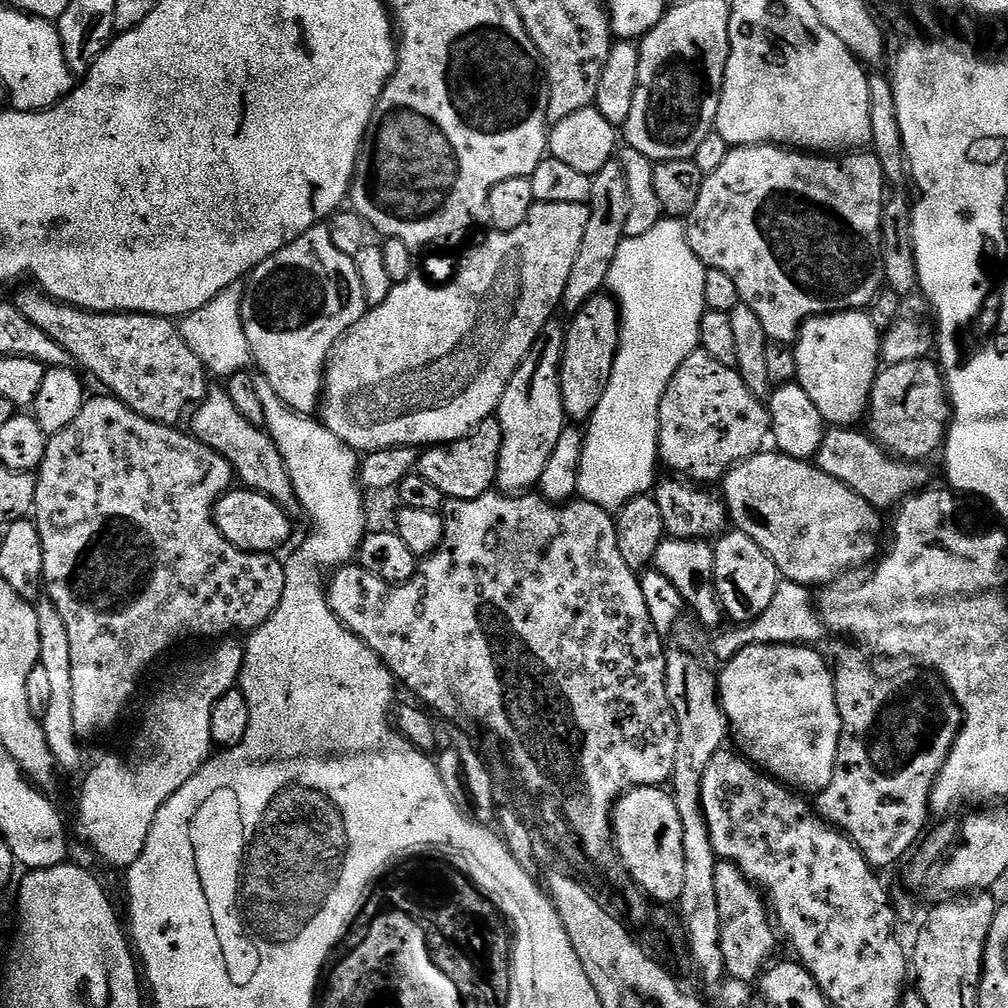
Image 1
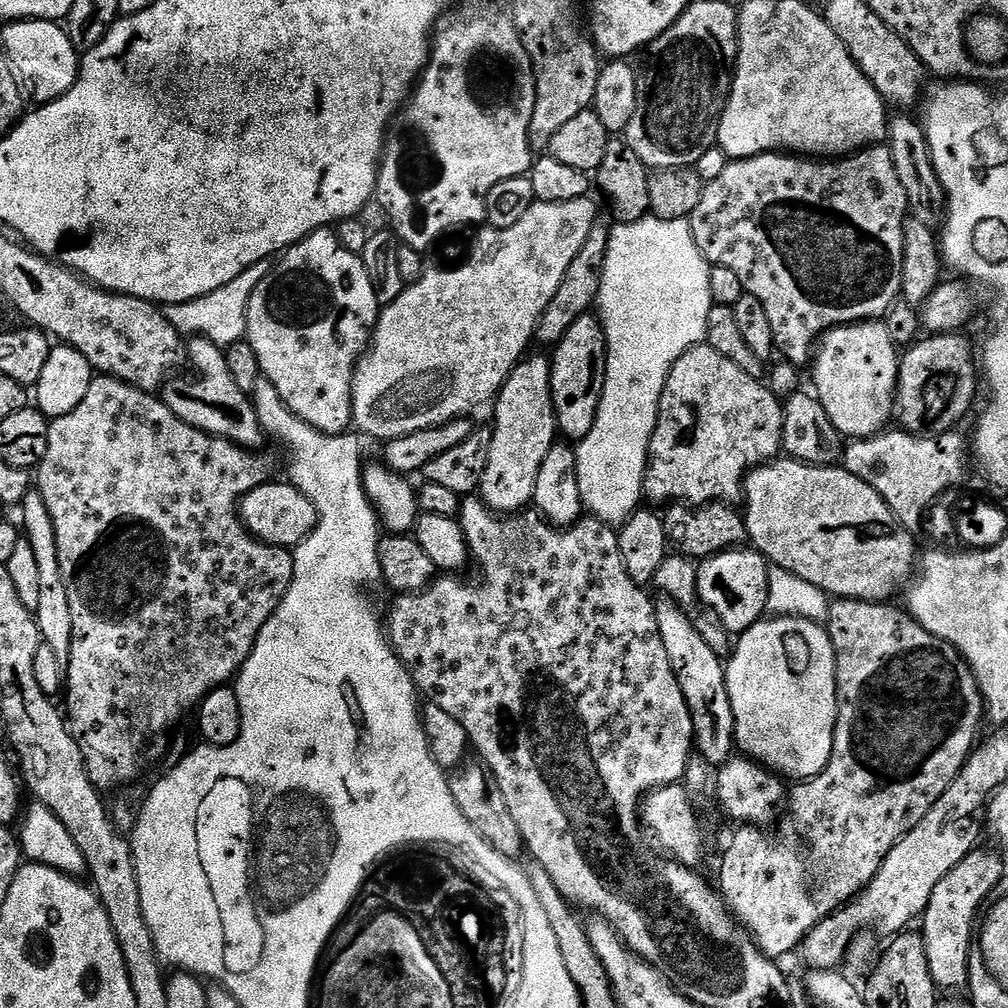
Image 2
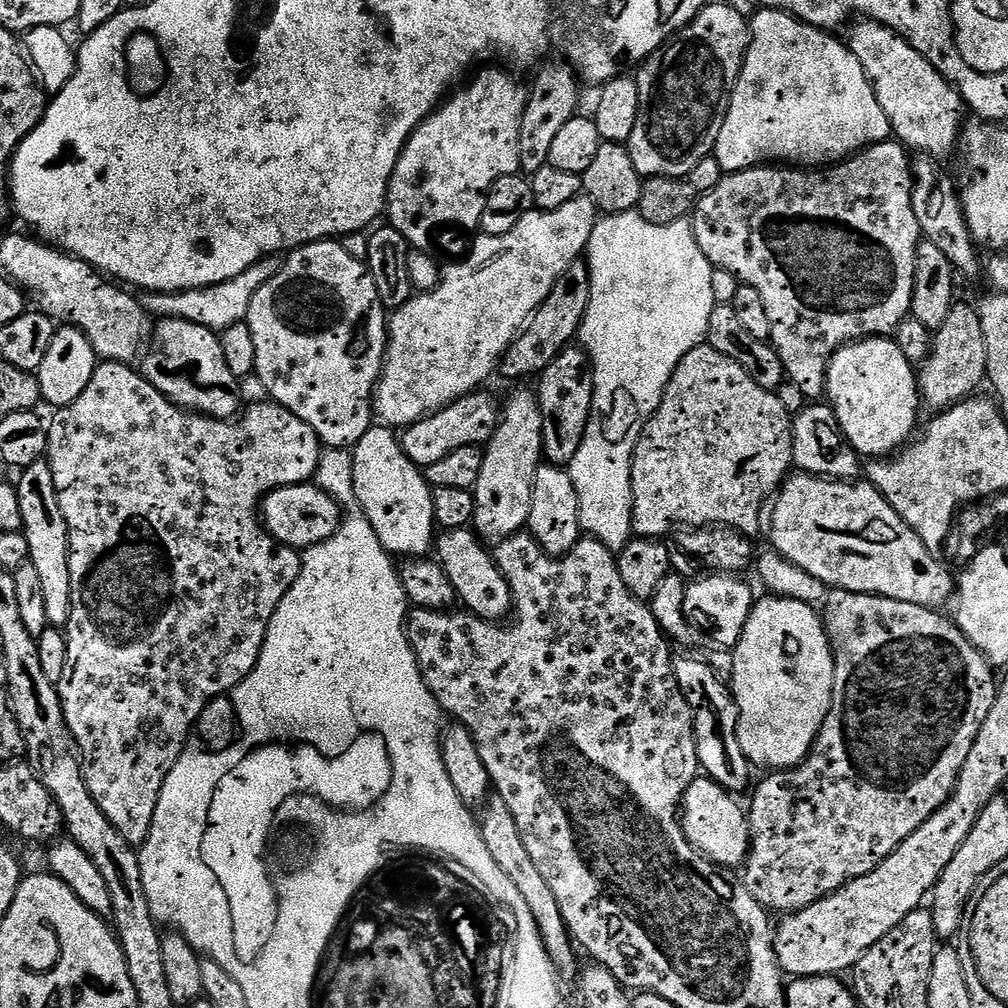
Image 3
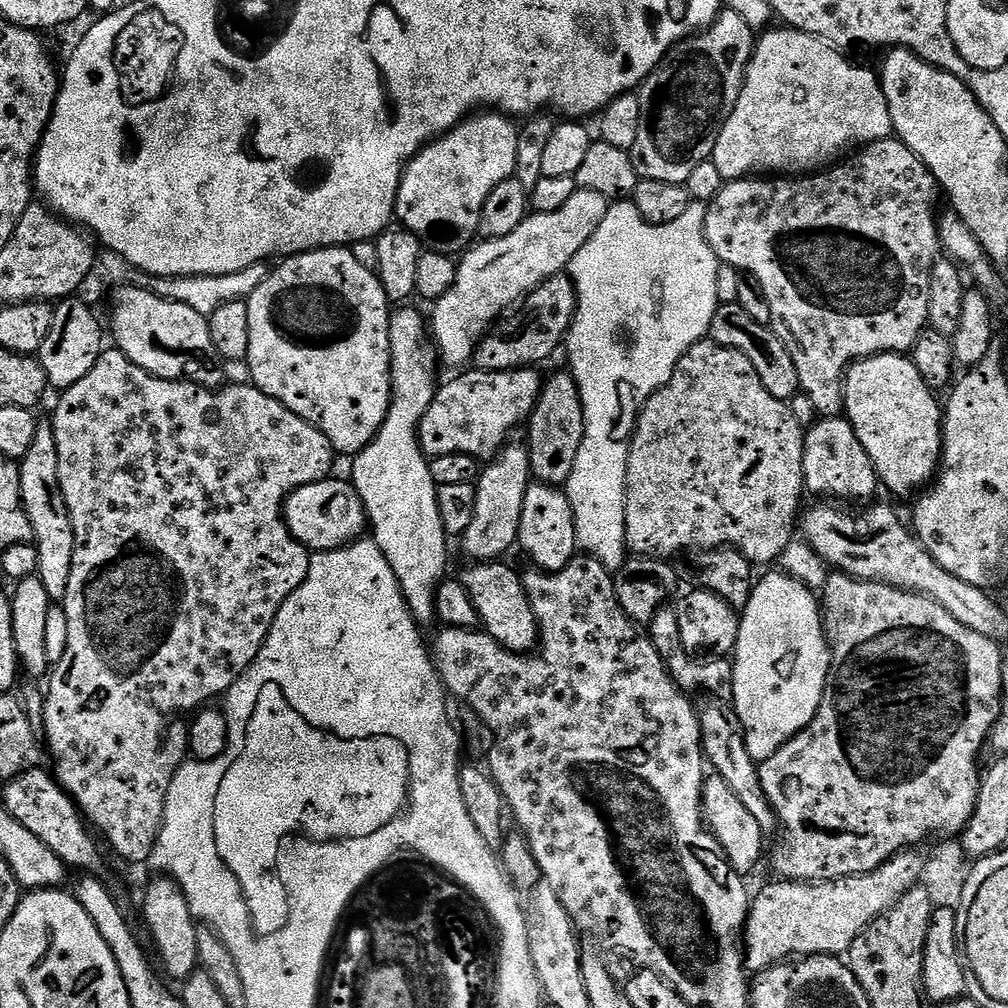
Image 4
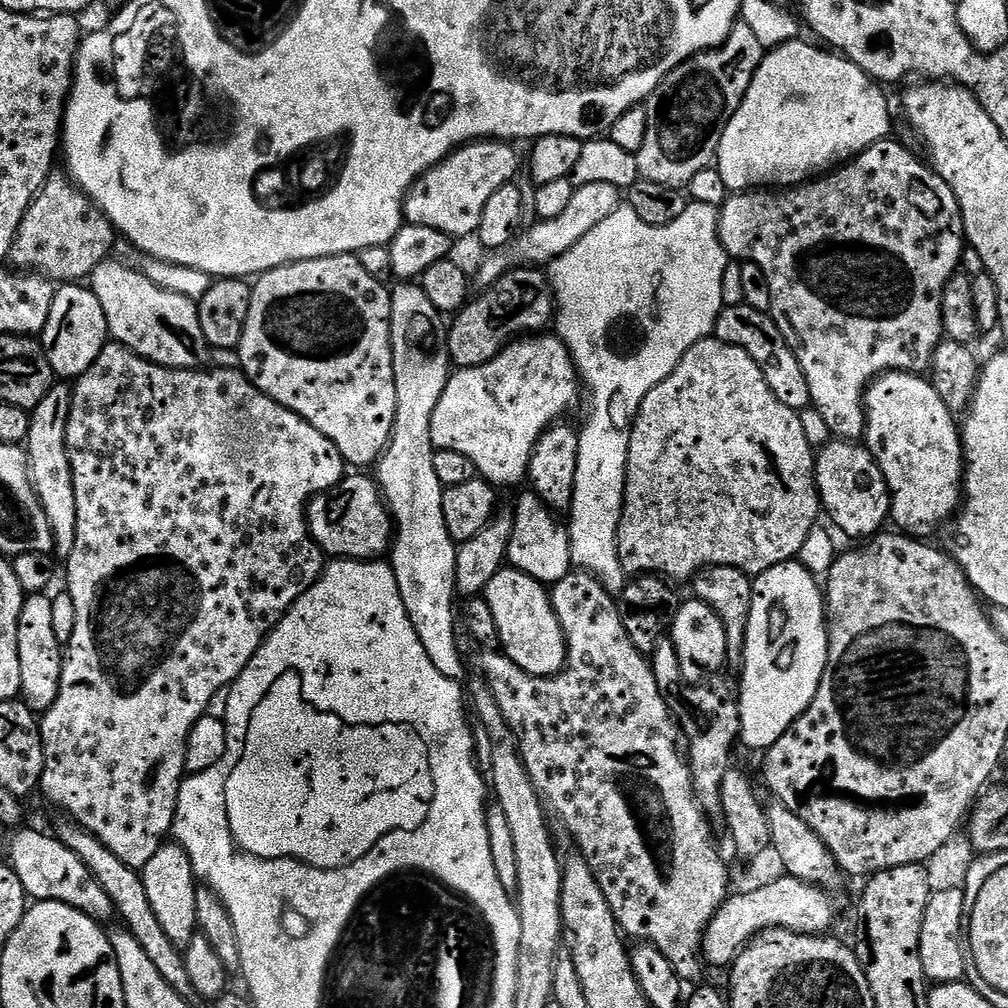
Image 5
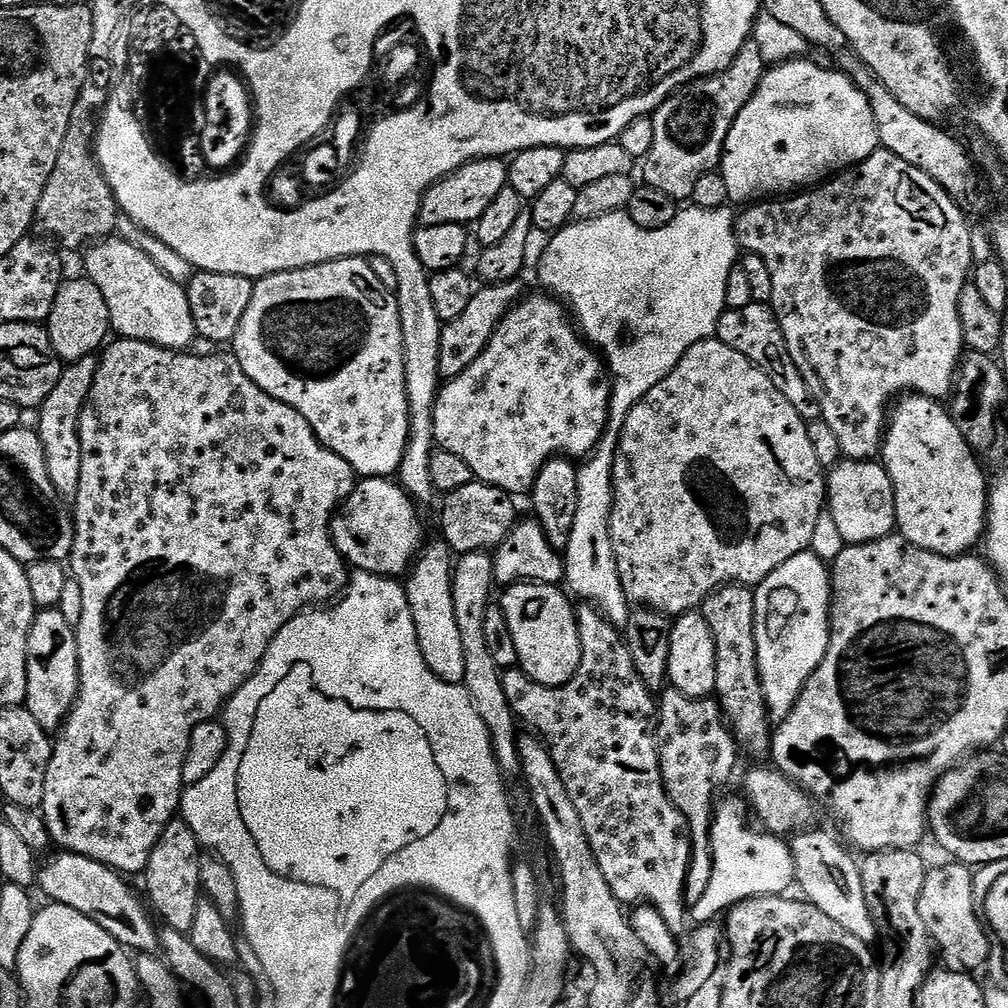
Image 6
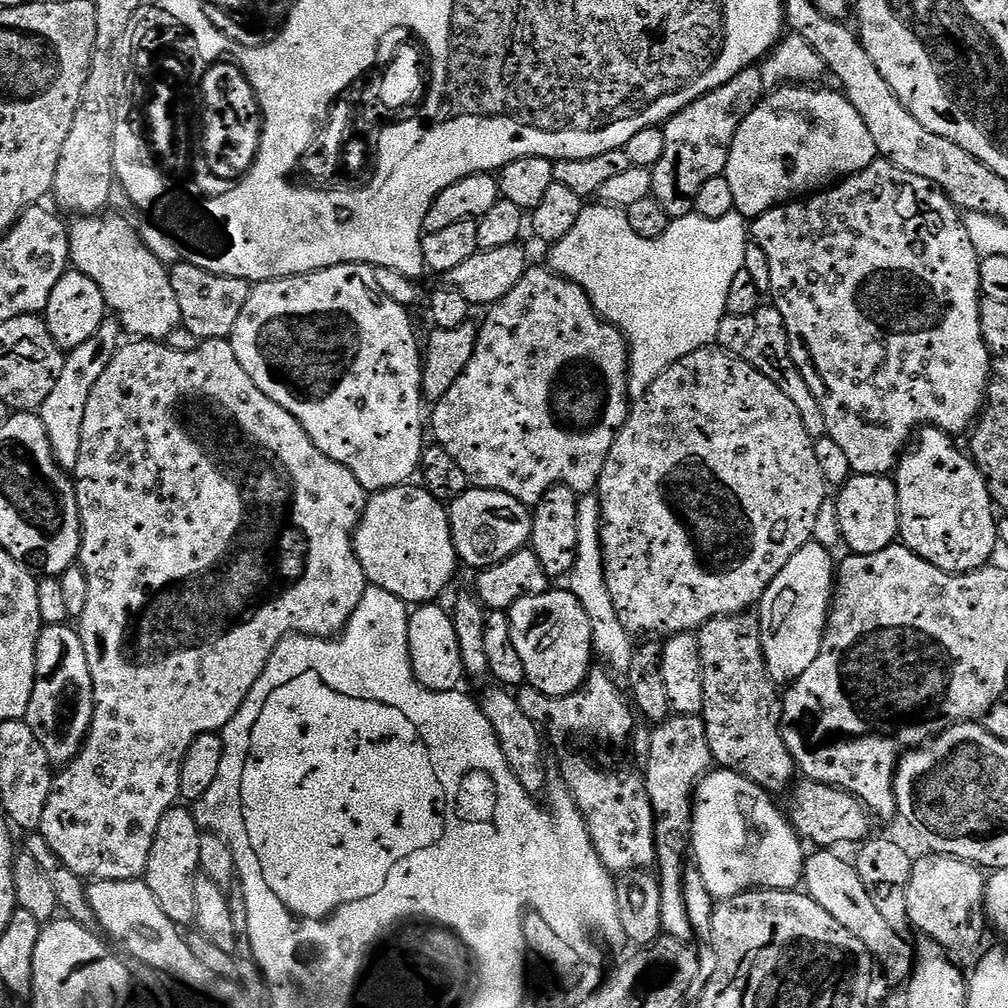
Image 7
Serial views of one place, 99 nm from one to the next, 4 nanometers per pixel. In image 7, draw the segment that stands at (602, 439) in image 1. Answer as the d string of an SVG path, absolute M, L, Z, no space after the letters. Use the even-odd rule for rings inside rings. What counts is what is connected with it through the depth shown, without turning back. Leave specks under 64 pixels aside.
M596 202L593 208L592 205L586 206L582 210L582 214L578 214L578 222L574 222L574 226L571 227L570 234L566 234L566 238L562 238L558 243L551 245L552 264L550 263L550 268L558 275L565 276L567 280L573 280L578 286L582 286L582 290L590 298L593 306L596 307L597 314L603 316L608 323L619 328L620 333L624 335L624 339L628 342L628 394L629 397L635 398L646 394L646 390L652 385L654 378L658 378L667 368L674 366L674 362L686 358L686 354L694 354L694 350L716 344L718 326L728 311L726 294L730 294L730 282L734 282L735 276L744 270L746 246L749 242L749 225L746 223L745 217L735 210L726 214L724 218L714 218L713 220L695 214L677 216L669 223L668 229L658 239L647 240L638 234L634 234L634 230L630 230L627 211L603 202ZM584 494L578 500L578 558L570 573L570 591L580 599L586 614L590 614L593 633L605 632L608 635L607 663L627 673L634 647L634 636L618 622L618 610L614 610L614 602L610 598L610 590L606 590L606 574L604 573L604 555L600 545L600 498L596 494Z

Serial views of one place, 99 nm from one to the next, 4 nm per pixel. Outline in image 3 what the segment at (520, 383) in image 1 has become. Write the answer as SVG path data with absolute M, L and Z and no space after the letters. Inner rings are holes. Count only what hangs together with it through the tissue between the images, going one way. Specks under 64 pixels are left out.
M535 391L516 392L508 401L503 401L496 429L491 440L484 448L482 474L478 474L478 482L474 489L476 497L476 518L474 531L481 541L499 542L510 538L515 532L521 531L530 518L530 490L534 486L534 474L542 463L542 416L536 401Z

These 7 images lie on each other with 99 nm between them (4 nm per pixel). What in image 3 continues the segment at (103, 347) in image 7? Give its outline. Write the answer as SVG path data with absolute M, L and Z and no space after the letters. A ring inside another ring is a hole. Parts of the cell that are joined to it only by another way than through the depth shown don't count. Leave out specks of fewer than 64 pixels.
M47 459L39 460L19 473L20 481L14 487L18 494L18 510L22 510L22 529L30 542L28 563L33 564L42 581L46 618L53 628L63 629L70 618L70 538L62 506L58 506L58 490L54 490L54 474Z

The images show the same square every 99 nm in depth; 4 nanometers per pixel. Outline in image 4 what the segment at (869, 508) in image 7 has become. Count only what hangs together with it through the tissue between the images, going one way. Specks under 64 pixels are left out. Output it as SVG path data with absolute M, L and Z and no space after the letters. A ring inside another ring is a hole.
M820 418L805 431L804 486L811 495L813 492L816 498L831 498L836 502L868 502L873 499L871 496L875 494L876 488L878 489L876 471L870 462L870 454L862 450L862 442L858 442L847 419Z

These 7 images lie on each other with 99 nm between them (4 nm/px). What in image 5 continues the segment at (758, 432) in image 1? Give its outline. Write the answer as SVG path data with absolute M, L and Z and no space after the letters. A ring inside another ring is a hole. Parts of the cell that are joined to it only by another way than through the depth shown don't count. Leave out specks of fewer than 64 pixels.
M715 338L700 340L678 362L674 374L646 398L642 398L642 406L636 415L636 421L632 423L630 434L630 450L628 451L628 465L626 466L626 486L624 487L624 509L620 525L616 531L616 545L618 546L618 558L622 562L625 573L635 578L645 574L655 574L669 581L691 581L702 568L710 566L730 566L740 568L749 576L755 578L761 576L766 570L774 566L784 564L787 560L796 560L802 550L803 543L813 527L821 519L820 495L816 489L816 458L810 442L806 442L806 434L802 431L800 413L790 410L770 390L770 386L762 378L762 370L758 370L758 362L746 354L738 346L730 346L726 342Z

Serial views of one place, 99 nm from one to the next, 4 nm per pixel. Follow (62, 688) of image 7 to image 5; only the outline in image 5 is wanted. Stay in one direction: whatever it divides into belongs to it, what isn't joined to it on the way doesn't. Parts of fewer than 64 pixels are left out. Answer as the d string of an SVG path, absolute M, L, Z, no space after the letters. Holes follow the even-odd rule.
M32 594L22 606L22 614L18 618L18 666L22 666L22 686L20 696L33 712L43 714L50 706L54 706L54 698L58 698L64 653L58 637L54 635L54 606L52 596L48 594Z

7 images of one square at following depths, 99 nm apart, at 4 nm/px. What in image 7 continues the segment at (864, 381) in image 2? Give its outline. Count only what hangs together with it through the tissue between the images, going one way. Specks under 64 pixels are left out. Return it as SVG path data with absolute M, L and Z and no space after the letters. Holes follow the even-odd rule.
M924 426L915 437L914 447L901 455L894 469L900 511L899 539L904 547L938 566L938 570L972 572L975 568L985 567L998 549L998 516L978 466L971 455L963 447L956 448L952 440L955 439L941 428Z

